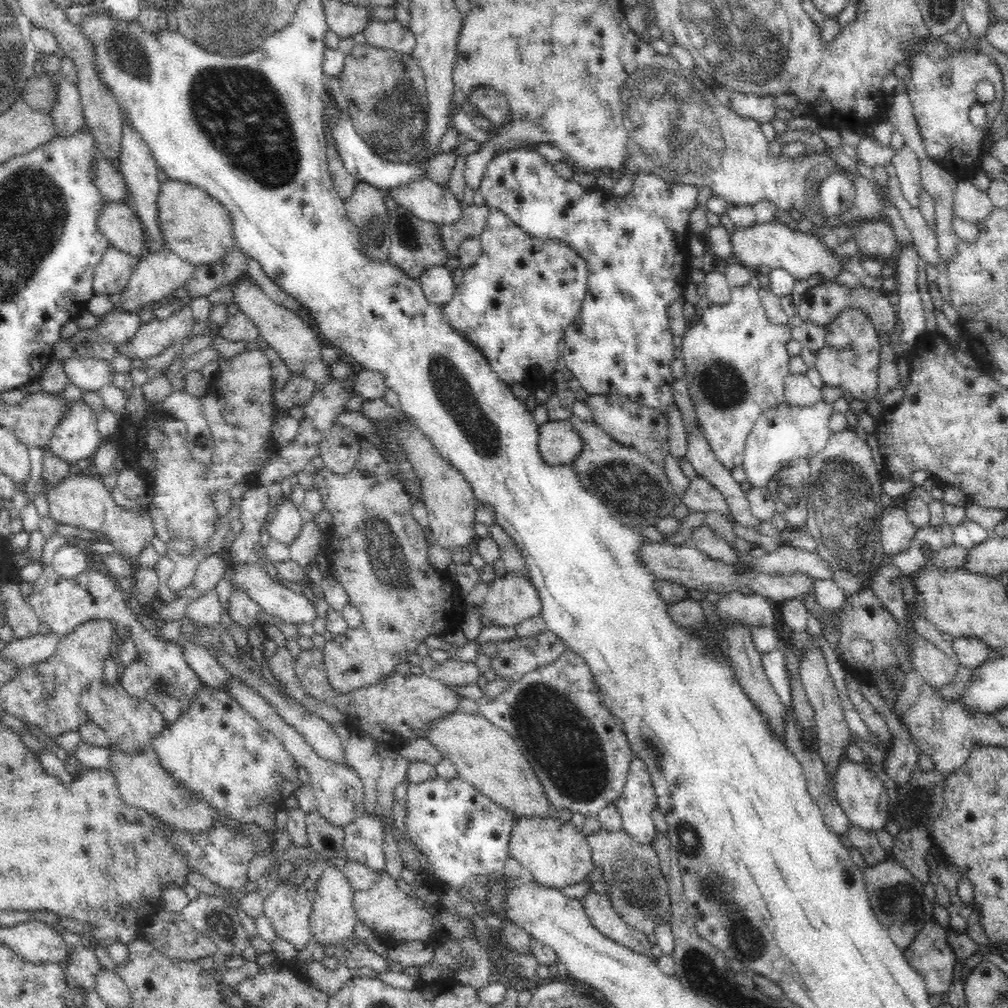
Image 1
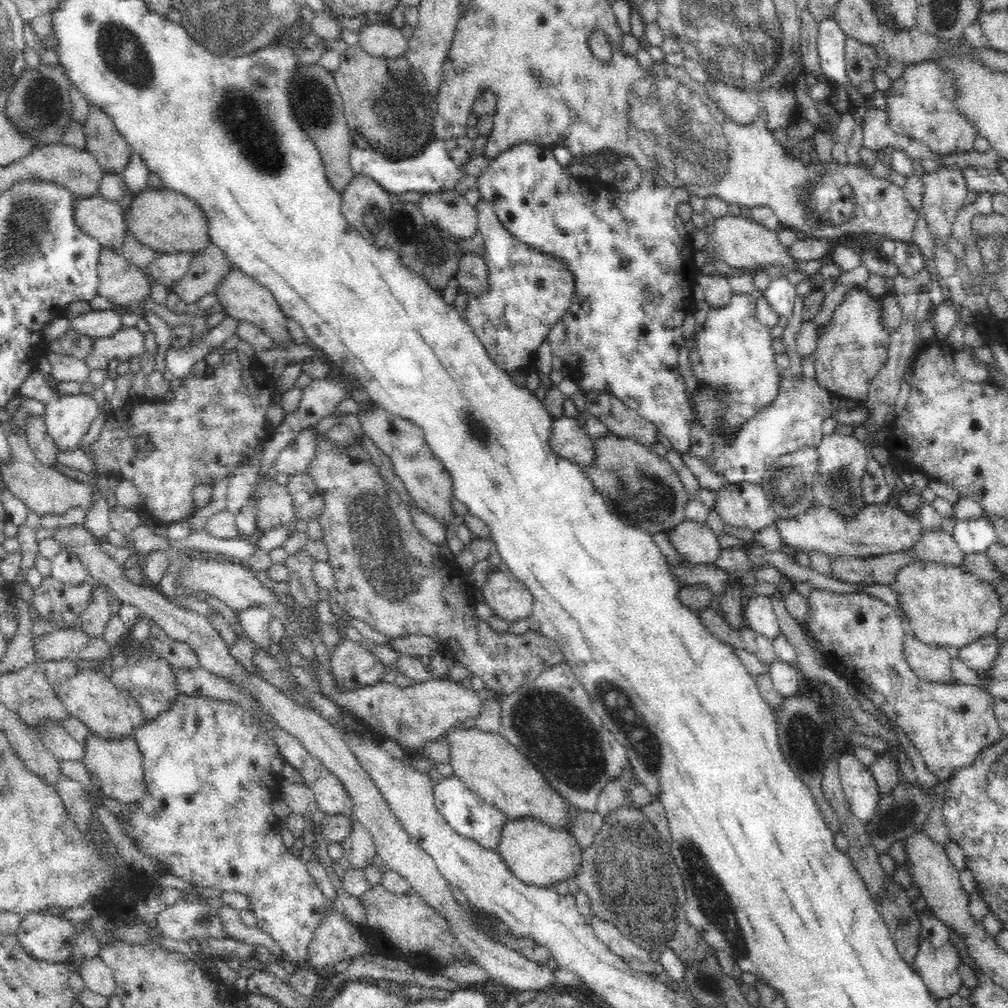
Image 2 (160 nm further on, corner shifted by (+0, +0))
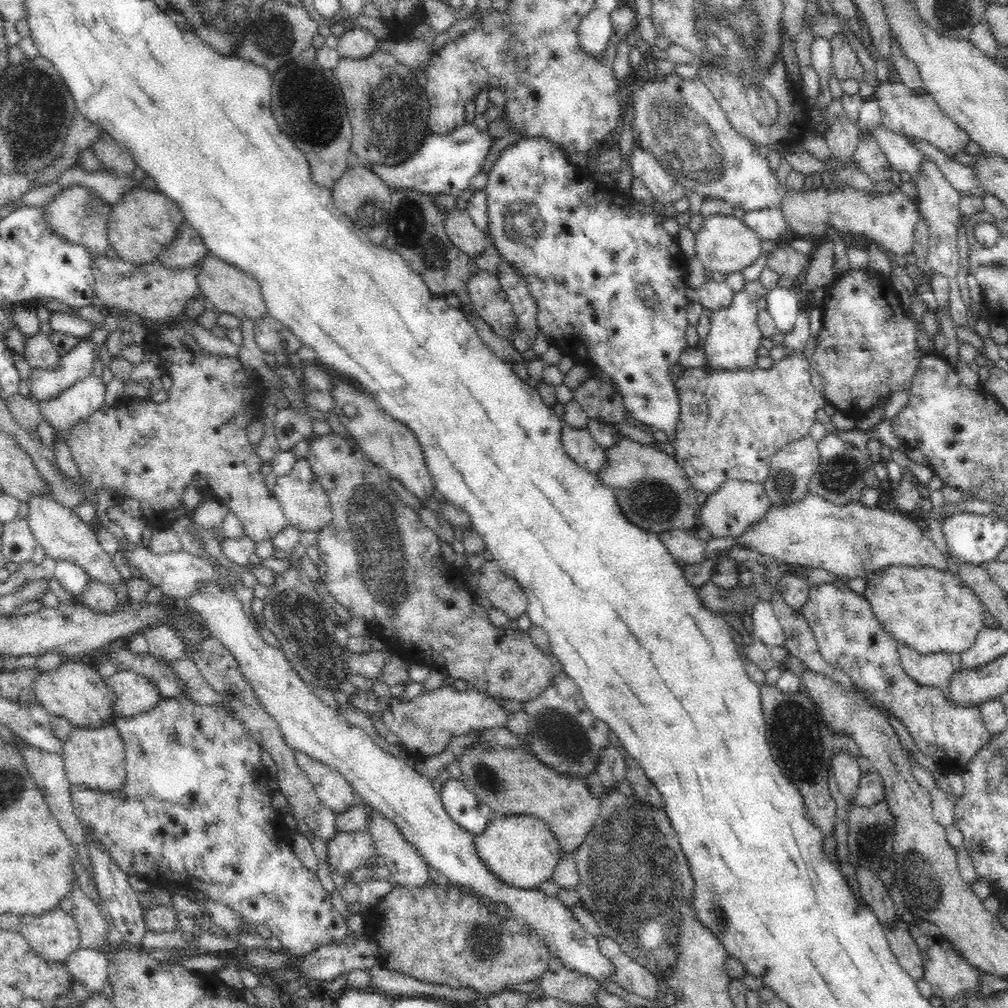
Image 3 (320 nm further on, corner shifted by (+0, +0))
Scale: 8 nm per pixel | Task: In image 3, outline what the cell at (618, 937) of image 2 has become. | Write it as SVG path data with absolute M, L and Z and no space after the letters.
M602 934L597 937L597 941L600 952L614 962L616 979L626 983L626 987L632 994L638 994L654 1004L661 984L657 975L652 974L650 970L634 962L625 952L622 952L620 945L614 939Z

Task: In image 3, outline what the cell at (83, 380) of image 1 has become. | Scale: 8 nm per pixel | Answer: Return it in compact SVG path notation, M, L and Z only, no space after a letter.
M39 330L34 336L26 337L23 345L21 355L33 369L55 369L59 365L61 355L42 331Z

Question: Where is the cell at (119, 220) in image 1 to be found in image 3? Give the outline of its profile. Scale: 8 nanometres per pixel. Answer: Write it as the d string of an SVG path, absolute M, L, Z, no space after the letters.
M77 185L68 187L52 200L49 218L52 220L53 230L72 243L83 244L91 252L91 257L98 258L110 248L109 222L112 206L105 203L99 195L85 187Z

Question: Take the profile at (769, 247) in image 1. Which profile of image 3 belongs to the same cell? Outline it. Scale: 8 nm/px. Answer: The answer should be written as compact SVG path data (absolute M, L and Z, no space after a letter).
M716 215L704 218L704 225L695 234L696 237L696 257L698 257L705 269L712 272L730 274L732 272L742 272L746 266L750 266L760 256L762 244L760 236L756 231L744 224L742 219L733 215Z

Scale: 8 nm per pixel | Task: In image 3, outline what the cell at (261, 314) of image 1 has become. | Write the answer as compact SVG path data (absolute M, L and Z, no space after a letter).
M211 254L206 255L200 263L202 263L202 270L198 274L200 295L209 299L217 311L232 314L242 321L258 321L267 316L267 304L263 300L263 291L260 283L252 275Z

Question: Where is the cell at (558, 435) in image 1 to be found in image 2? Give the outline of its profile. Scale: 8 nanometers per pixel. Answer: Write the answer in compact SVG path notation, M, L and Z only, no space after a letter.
M574 417L553 419L549 428L549 447L556 456L579 465L589 464L593 460L593 440Z

